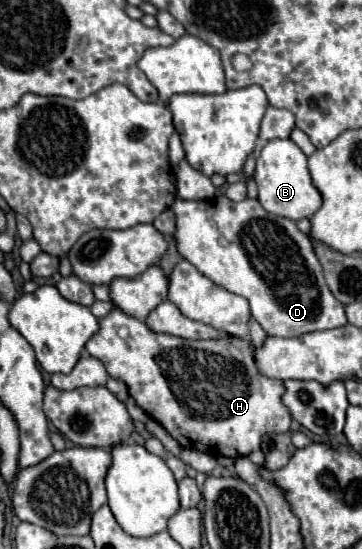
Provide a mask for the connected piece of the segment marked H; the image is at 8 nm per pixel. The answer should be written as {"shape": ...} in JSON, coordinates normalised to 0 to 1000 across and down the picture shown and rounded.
{"shape":[[[309,563],[271,588],[276,599],[238,625],[238,639],[293,665],[304,687],[337,690],[354,701],[354,712],[376,727],[376,734],[420,763],[431,763],[503,814],[541,818],[591,832],[624,829],[652,836],[718,818],[718,796],[729,789],[790,789],[801,781],[801,752],[773,730],[785,716],[779,694],[713,679],[685,621],[663,614],[641,614],[635,621],[497,617],[481,610],[414,603],[398,585],[381,585],[337,570],[331,563]]]}

